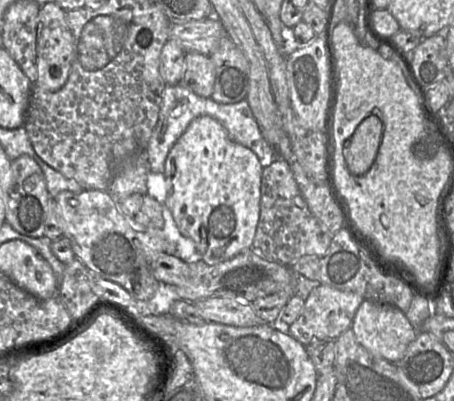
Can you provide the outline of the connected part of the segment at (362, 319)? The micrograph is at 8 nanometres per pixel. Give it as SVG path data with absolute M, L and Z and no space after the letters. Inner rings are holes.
M364 300L359 306L350 328L361 346L372 355L389 362L399 361L419 332L411 325L406 314L397 307L370 300Z

